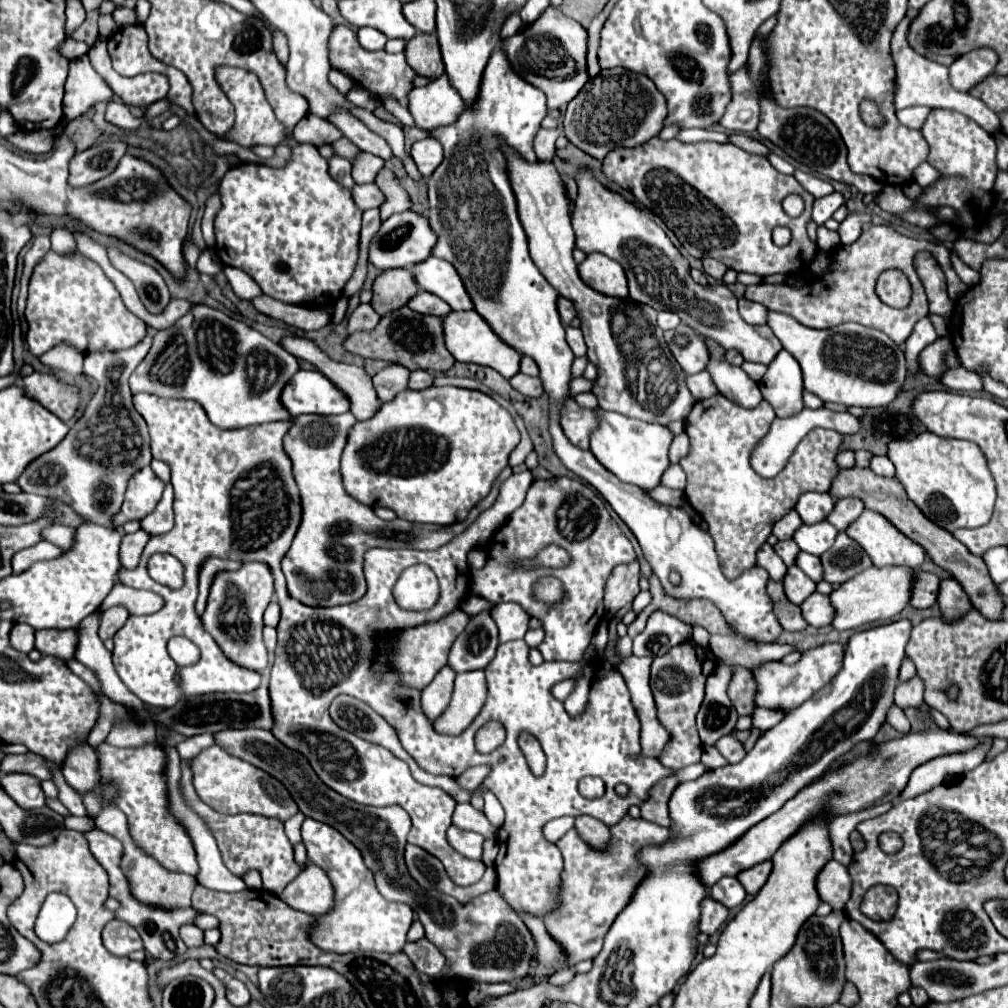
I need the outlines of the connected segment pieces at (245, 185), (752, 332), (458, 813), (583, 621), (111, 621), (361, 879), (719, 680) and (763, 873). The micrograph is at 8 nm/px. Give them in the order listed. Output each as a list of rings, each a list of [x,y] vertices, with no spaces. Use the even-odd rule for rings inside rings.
[[[298,144],[292,148],[292,160],[284,166],[284,168],[270,168],[270,166],[260,166],[260,164],[248,164],[248,162],[240,162],[238,166],[232,166],[222,182],[220,182],[220,202],[222,208],[216,214],[214,220],[214,234],[216,234],[216,254],[220,256],[220,260],[226,266],[234,266],[234,268],[242,268],[260,288],[264,294],[282,300],[286,304],[332,304],[334,300],[338,300],[338,296],[342,296],[344,284],[350,280],[356,262],[358,262],[358,244],[360,244],[360,222],[362,222],[362,210],[354,204],[352,192],[348,188],[344,188],[342,184],[338,184],[336,180],[332,180],[332,176],[328,174],[328,162],[326,158],[320,156],[318,148],[314,148],[312,144]]]
[[[576,168],[578,200],[572,216],[572,228],[576,234],[576,248],[582,252],[604,252],[618,260],[628,276],[630,298],[640,304],[650,304],[654,310],[670,310],[684,316],[684,324],[690,324],[700,336],[712,338],[724,348],[724,336],[730,336],[730,348],[738,350],[746,362],[770,364],[782,350],[780,340],[768,326],[750,326],[742,320],[736,306],[736,296],[726,284],[700,286],[690,276],[688,260],[674,248],[662,228],[648,214],[624,200],[620,194],[602,186],[588,168]]]
[[[458,804],[452,816],[452,824],[460,830],[472,830],[478,832],[486,838],[494,838],[496,828],[488,822],[488,818],[484,816],[484,812],[474,810],[470,804]]]
[[[570,478],[534,480],[524,504],[510,514],[504,526],[492,536],[486,566],[472,572],[472,592],[474,596],[486,598],[494,604],[516,602],[530,616],[540,618],[546,636],[538,650],[542,652],[544,660],[580,662],[584,660],[584,652],[598,624],[606,616],[602,598],[612,568],[632,560],[636,560],[636,554],[630,540],[612,520],[606,510],[606,502],[594,488]],[[546,544],[566,548],[572,556],[570,566],[558,570],[520,570],[514,566],[514,560],[536,556]],[[544,576],[554,576],[562,582],[564,596],[554,606],[534,598],[534,584]]]
[[[112,606],[102,612],[102,622],[100,622],[100,638],[108,640],[116,634],[116,630],[126,622],[128,610],[124,606]]]
[[[307,817],[301,827],[301,837],[306,850],[308,850],[308,860],[320,868],[324,868],[336,888],[336,906],[330,910],[326,916],[318,918],[318,926],[312,930],[312,940],[318,944],[318,948],[328,950],[328,952],[356,952],[356,950],[374,950],[374,952],[398,952],[402,950],[406,942],[406,932],[412,924],[412,908],[400,902],[388,902],[382,898],[382,894],[374,886],[374,876],[370,870],[364,866],[360,852],[356,850],[354,844],[350,844],[340,832],[336,832],[332,826],[316,822]]]
[[[720,664],[714,672],[706,682],[706,698],[696,716],[699,736],[708,746],[716,744],[718,738],[730,734],[738,720],[738,712],[726,694],[732,667]]]
[[[766,860],[766,862],[760,862],[760,864],[748,868],[748,870],[742,870],[738,874],[738,880],[746,888],[746,892],[750,896],[754,896],[766,884],[766,880],[770,876],[770,870],[772,870],[772,860]]]

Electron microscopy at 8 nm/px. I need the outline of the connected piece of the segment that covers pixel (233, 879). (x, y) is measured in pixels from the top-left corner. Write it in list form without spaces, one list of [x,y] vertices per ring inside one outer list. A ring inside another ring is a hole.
[[[166,746],[166,754],[168,754],[168,766],[166,766],[166,774],[168,774],[168,788],[170,788],[170,806],[172,806],[172,812],[176,814],[176,818],[184,824],[184,828],[188,832],[196,854],[198,854],[198,862],[200,862],[200,872],[198,872],[198,882],[210,890],[220,890],[220,892],[240,892],[246,888],[244,880],[240,876],[234,876],[222,862],[222,855],[218,848],[215,838],[213,837],[210,829],[200,817],[200,814],[196,814],[184,800],[184,794],[180,790],[180,778],[182,778],[182,770],[180,770],[180,754],[174,746]]]

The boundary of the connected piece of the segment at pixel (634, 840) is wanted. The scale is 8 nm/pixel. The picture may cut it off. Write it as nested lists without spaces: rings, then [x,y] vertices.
[[[624,816],[622,822],[618,822],[610,830],[614,830],[610,852],[594,852],[584,840],[580,840],[574,828],[556,842],[564,856],[562,906],[558,908],[558,912],[546,916],[544,924],[550,936],[564,946],[570,966],[598,956],[598,952],[602,950],[602,940],[612,922],[632,900],[638,884],[646,878],[646,866],[640,864],[638,850],[648,844],[660,846],[670,840],[668,828],[646,820],[634,820],[630,816]]]

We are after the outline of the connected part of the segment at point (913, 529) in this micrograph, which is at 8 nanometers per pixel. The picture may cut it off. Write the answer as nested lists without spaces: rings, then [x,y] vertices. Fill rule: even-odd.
[[[848,468],[848,470],[838,472],[838,476],[834,478],[834,484],[830,488],[830,494],[834,494],[836,498],[854,496],[854,498],[864,500],[866,508],[886,516],[902,534],[906,534],[910,540],[916,540],[916,544],[920,544],[926,550],[926,554],[934,560],[934,564],[948,570],[962,584],[962,588],[968,592],[970,602],[974,604],[974,608],[978,612],[982,612],[982,616],[986,616],[988,620],[1000,620],[1002,618],[1002,610],[1004,610],[1006,604],[1004,604],[1002,596],[998,594],[996,584],[992,582],[984,560],[980,556],[970,554],[968,548],[962,542],[958,542],[948,530],[936,526],[934,522],[930,522],[918,510],[918,506],[912,500],[908,500],[906,490],[904,490],[904,486],[898,478],[878,476],[870,468]]]

